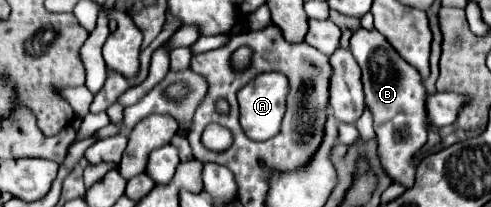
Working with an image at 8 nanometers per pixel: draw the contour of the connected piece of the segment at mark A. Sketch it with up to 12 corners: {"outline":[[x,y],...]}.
{"outline":[[258,74],[238,92],[240,124],[250,140],[280,130],[290,82]]}

